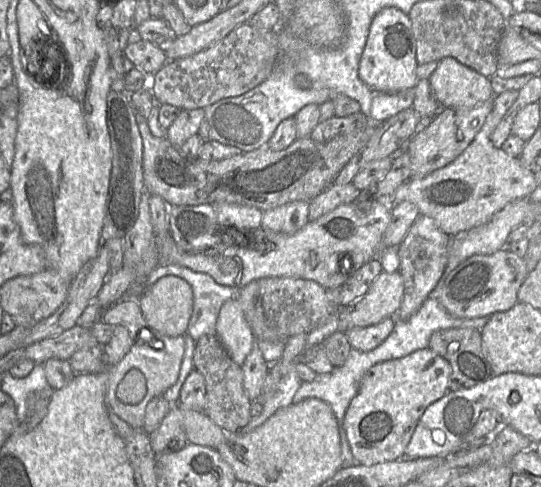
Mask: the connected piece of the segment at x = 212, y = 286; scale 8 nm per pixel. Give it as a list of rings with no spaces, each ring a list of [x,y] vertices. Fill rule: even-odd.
[[[161,263],[147,278],[147,287],[160,278],[173,275],[187,281],[193,290],[193,311],[187,335],[195,342],[203,335],[216,335],[216,321],[222,305],[234,298],[238,290],[218,284],[210,275],[195,272],[187,267]]]

